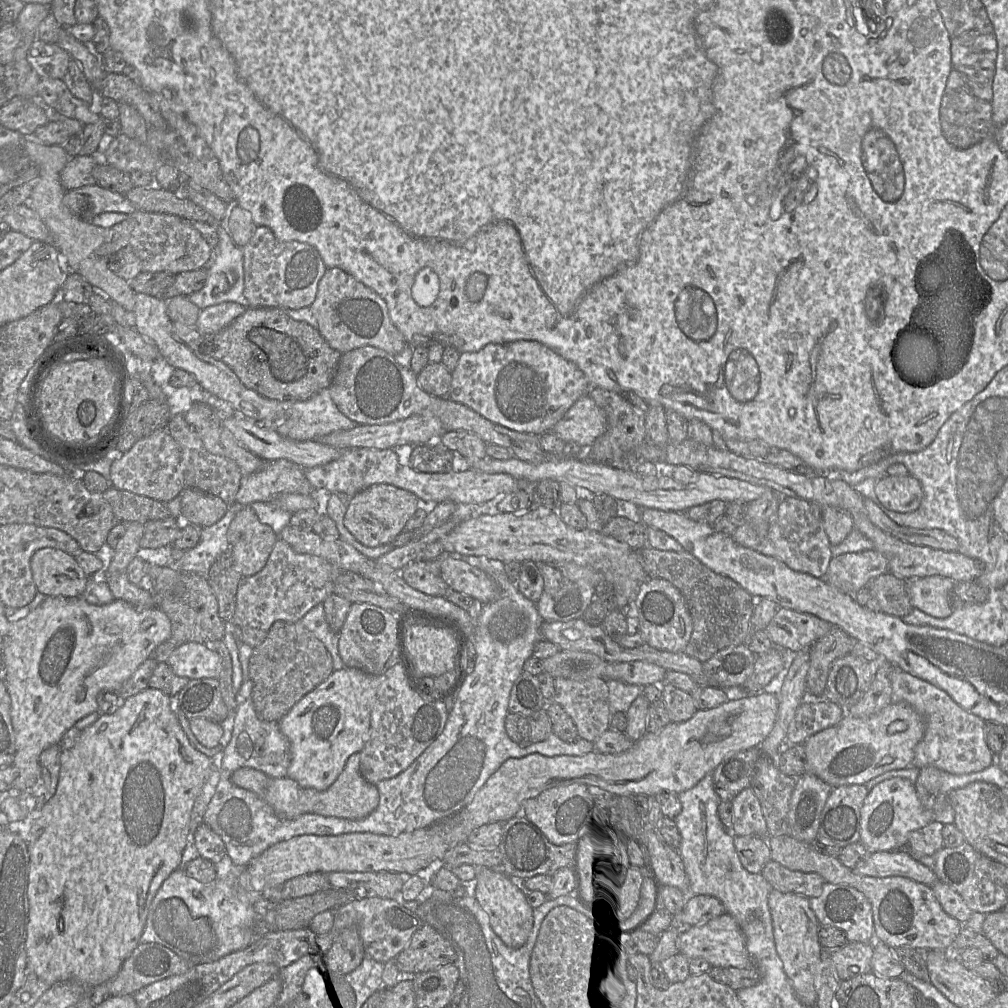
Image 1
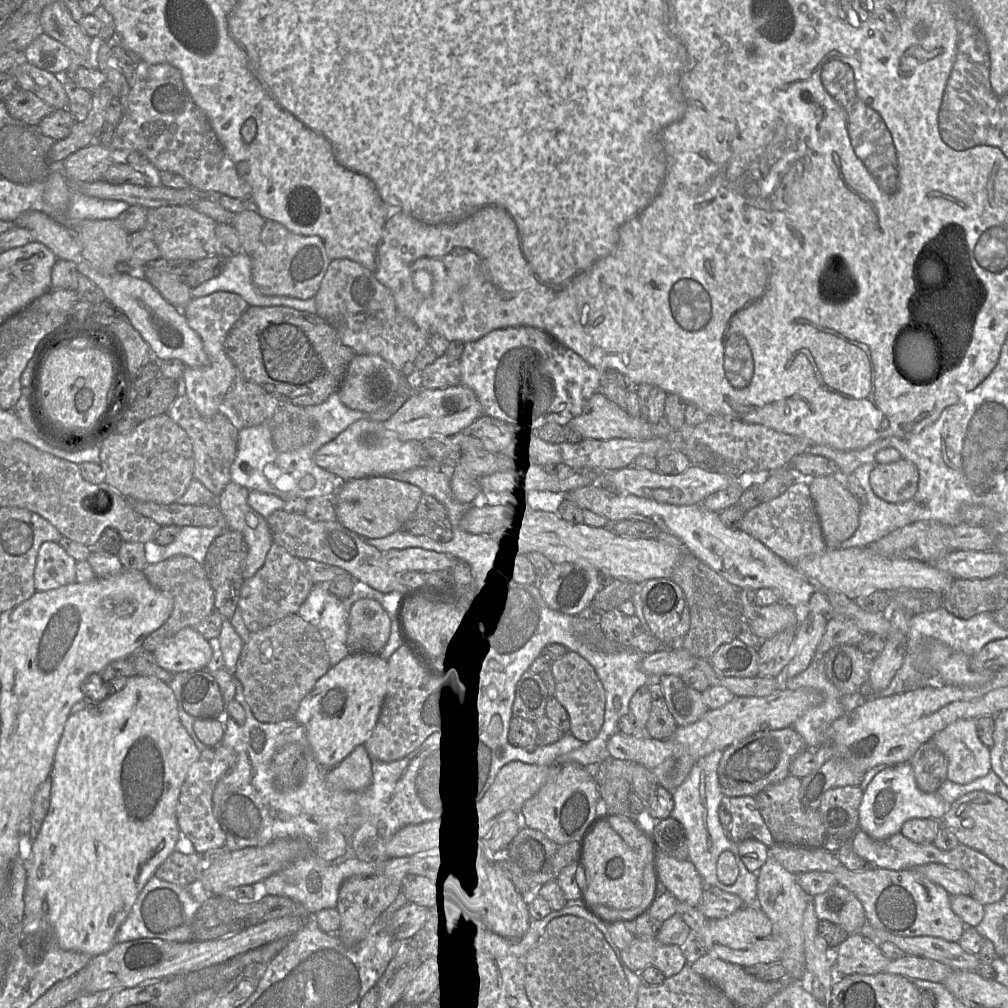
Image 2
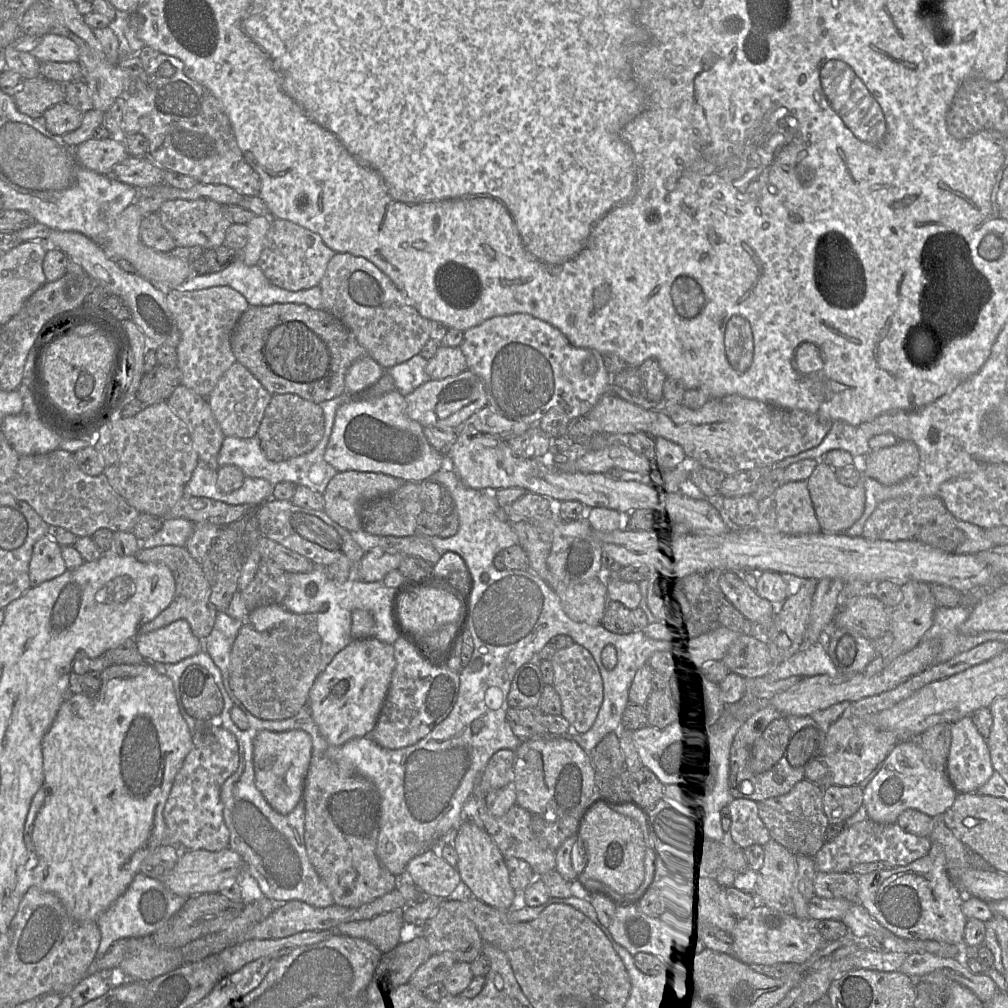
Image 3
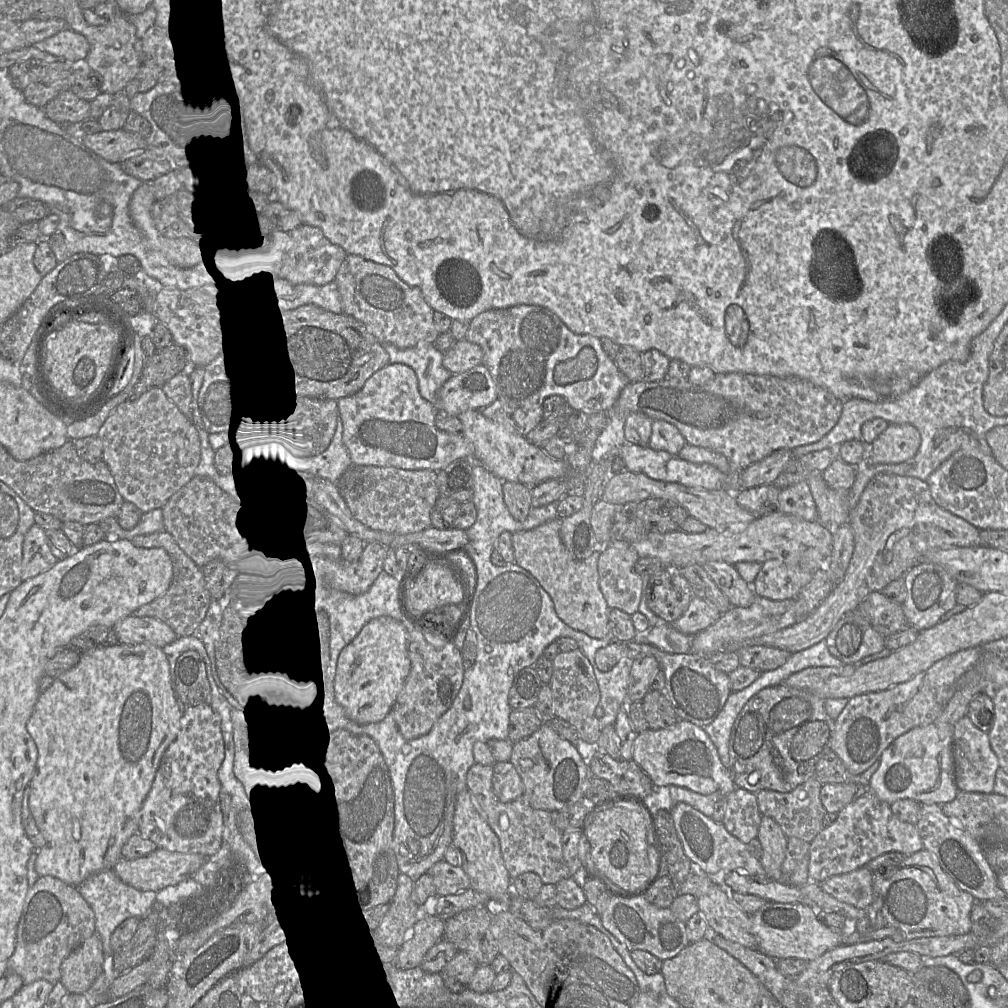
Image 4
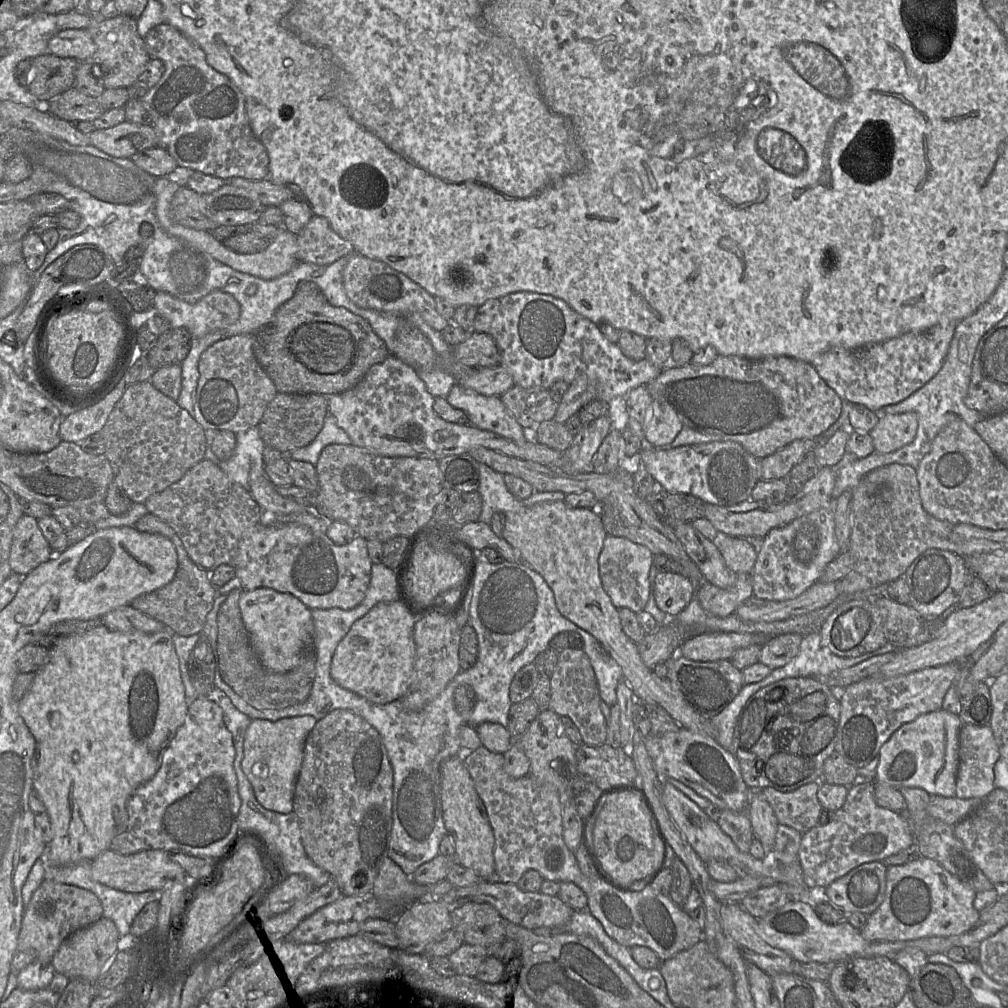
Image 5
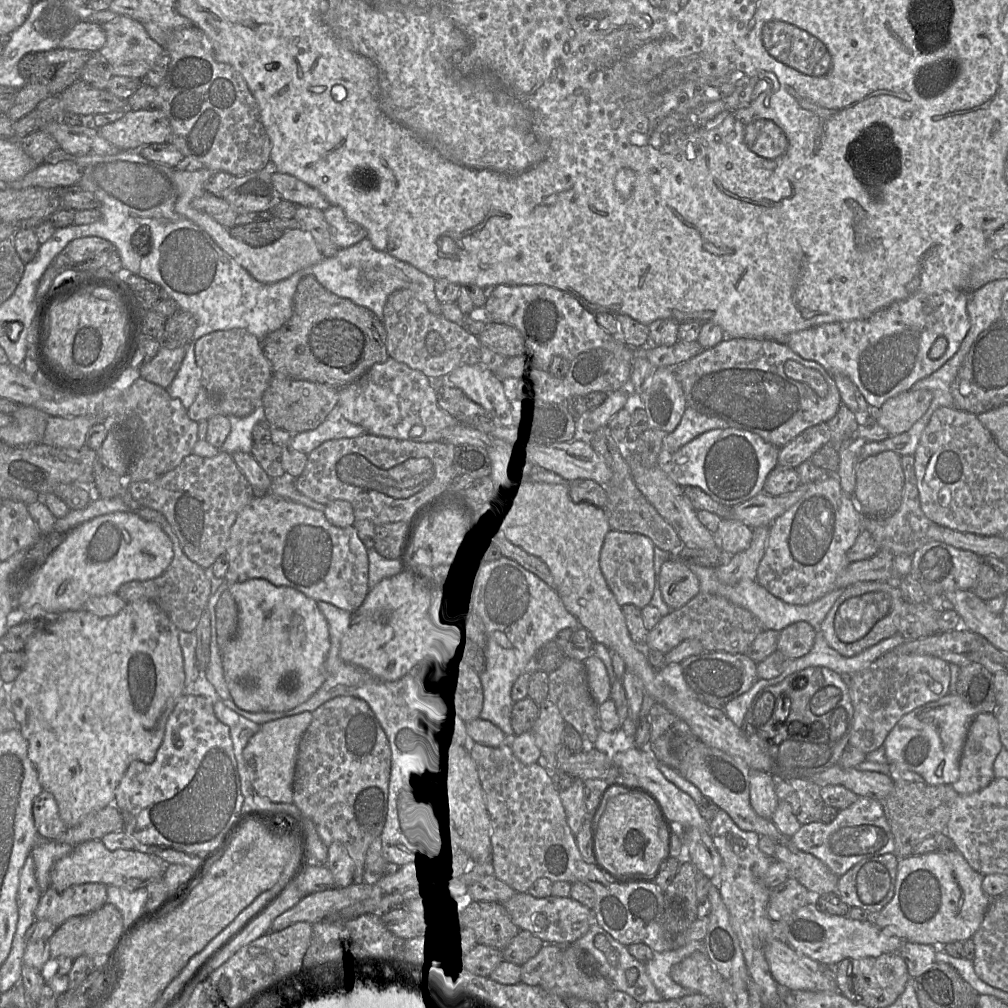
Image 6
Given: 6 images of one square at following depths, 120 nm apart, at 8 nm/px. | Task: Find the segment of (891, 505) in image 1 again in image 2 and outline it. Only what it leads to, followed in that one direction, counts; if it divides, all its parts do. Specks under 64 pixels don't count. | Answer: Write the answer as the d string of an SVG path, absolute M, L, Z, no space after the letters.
M904 458L889 464L876 464L870 474L874 493L889 503L902 503L914 497L919 486L919 471Z

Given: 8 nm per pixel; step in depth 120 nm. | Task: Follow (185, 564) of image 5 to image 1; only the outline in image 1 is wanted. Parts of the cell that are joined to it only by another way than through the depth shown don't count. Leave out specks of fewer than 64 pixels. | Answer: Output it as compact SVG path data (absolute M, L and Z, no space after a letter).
M181 571L177 583L172 590L154 594L155 604L169 618L171 623L170 638L157 646L149 658L157 662L165 662L171 652L186 642L213 643L221 640L228 630L228 624L224 623L218 615L218 603L216 596L210 588L206 578L195 572Z

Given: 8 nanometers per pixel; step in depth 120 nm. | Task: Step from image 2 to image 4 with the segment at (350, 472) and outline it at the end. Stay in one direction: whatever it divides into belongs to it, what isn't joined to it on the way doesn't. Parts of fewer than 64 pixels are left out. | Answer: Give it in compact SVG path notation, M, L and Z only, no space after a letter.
M387 364L375 371L359 391L337 399L336 402L337 423L339 421L341 424L341 439L349 453L352 466L439 471L457 459L472 457L472 443L462 433L452 434L436 427L434 404L420 395L416 374L407 365Z

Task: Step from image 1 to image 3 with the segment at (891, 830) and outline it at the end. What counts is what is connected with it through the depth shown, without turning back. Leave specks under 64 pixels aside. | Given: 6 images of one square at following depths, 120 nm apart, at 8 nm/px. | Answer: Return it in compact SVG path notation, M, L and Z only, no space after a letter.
M916 739L895 745L863 791L863 807L868 819L882 824L896 823L899 815L907 809L916 809L931 817L942 816L958 794L948 777L946 765L927 765Z

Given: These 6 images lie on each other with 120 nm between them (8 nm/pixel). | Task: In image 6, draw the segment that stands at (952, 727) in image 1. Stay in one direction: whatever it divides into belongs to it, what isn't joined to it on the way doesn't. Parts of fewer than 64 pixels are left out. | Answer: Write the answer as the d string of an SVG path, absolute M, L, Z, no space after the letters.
M982 713L972 720L959 760L959 778L952 784L959 795L969 795L986 788L994 779L993 765L1002 745L994 713Z

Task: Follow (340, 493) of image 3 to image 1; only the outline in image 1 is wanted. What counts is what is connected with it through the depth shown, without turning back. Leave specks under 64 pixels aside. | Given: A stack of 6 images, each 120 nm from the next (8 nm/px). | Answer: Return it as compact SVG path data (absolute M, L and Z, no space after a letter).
M374 484L350 498L344 525L364 546L378 547L392 543L420 507L420 500L411 492L390 484Z

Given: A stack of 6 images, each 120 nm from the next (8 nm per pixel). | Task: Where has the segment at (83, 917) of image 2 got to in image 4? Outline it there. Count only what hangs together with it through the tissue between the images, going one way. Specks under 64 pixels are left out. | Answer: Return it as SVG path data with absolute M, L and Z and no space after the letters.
M118 643L111 646L95 646L82 652L79 662L73 668L54 678L51 684L40 693L26 725L28 733L38 748L36 771L30 783L29 808L46 841L44 847L38 851L35 864L40 877L53 876L77 887L95 873L107 869L112 870L115 863L122 857L124 844L131 836L139 834L141 806L151 789L165 751L179 734L182 716L167 656L162 648L150 644Z

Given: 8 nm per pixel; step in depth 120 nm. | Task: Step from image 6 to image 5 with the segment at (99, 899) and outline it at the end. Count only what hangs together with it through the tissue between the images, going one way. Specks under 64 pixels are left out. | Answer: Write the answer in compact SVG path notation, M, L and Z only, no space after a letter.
M46 879L33 893L22 920L18 950L33 949L37 961L52 963L62 942L73 932L99 920L102 914L99 898L90 890Z

